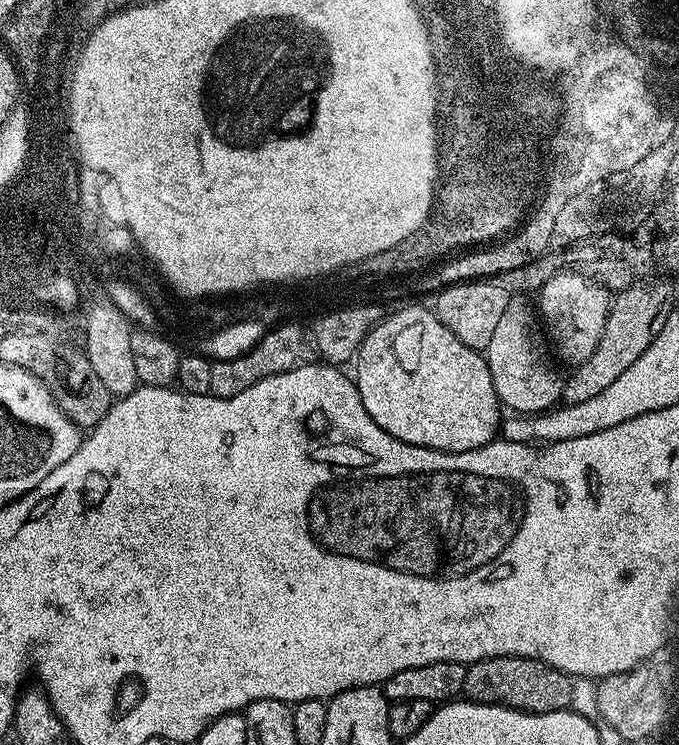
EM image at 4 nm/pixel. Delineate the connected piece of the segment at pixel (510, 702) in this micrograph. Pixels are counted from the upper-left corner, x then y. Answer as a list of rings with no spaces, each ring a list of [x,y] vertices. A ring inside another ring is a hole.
[[[495,656],[468,665],[466,686],[463,695],[474,704],[493,704],[503,708],[513,708],[519,712],[532,712],[535,716],[547,712],[563,712],[572,707],[573,677],[541,660],[525,656]]]

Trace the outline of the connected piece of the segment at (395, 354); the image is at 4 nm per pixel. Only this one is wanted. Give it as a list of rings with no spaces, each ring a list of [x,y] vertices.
[[[431,307],[400,308],[393,316],[385,315],[380,323],[372,329],[372,333],[374,334],[373,340],[368,340],[368,344],[359,354],[358,361],[354,363],[354,370],[356,370],[354,383],[358,394],[362,398],[362,406],[366,406],[366,414],[370,414],[370,418],[374,418],[374,422],[378,422],[378,426],[382,426],[382,430],[386,430],[386,434],[414,446],[437,448],[439,452],[469,452],[497,439],[496,427],[500,424],[502,408],[494,390],[494,382],[490,378],[488,361],[481,353],[475,352],[470,346],[458,342],[458,338],[454,338],[454,334],[450,334],[450,330],[446,330],[446,326],[442,326],[442,322],[436,317],[435,311]]]

